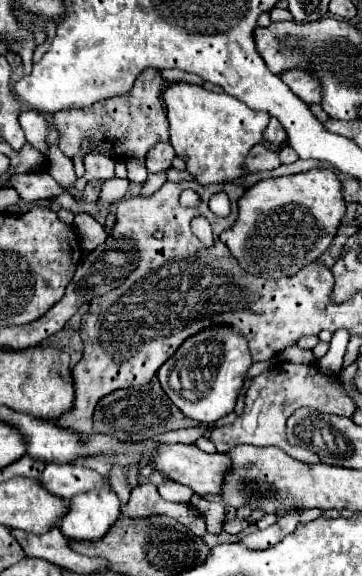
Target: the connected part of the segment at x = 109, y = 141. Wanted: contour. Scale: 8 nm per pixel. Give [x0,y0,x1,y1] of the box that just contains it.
[54,69,168,161]

